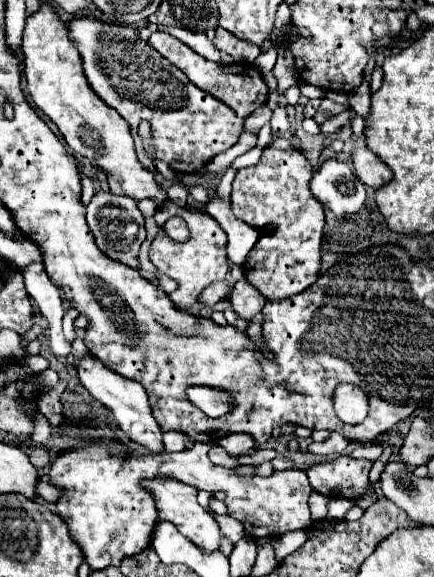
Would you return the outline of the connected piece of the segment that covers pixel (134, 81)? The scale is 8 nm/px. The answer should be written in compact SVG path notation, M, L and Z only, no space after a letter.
M80 17L68 23L70 35L84 59L88 83L112 109L116 109L130 125L140 163L150 169L152 159L144 155L138 123L150 121L156 143L156 159L168 163L176 173L198 173L214 155L230 149L242 135L242 119L220 99L196 87L178 67L168 63L146 41L138 39L138 31L118 23L106 23L94 17Z

